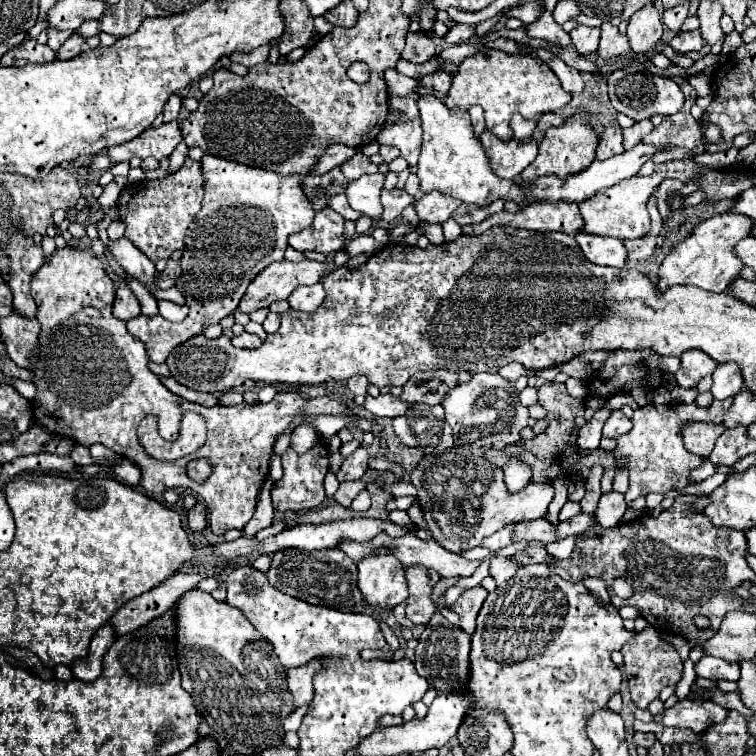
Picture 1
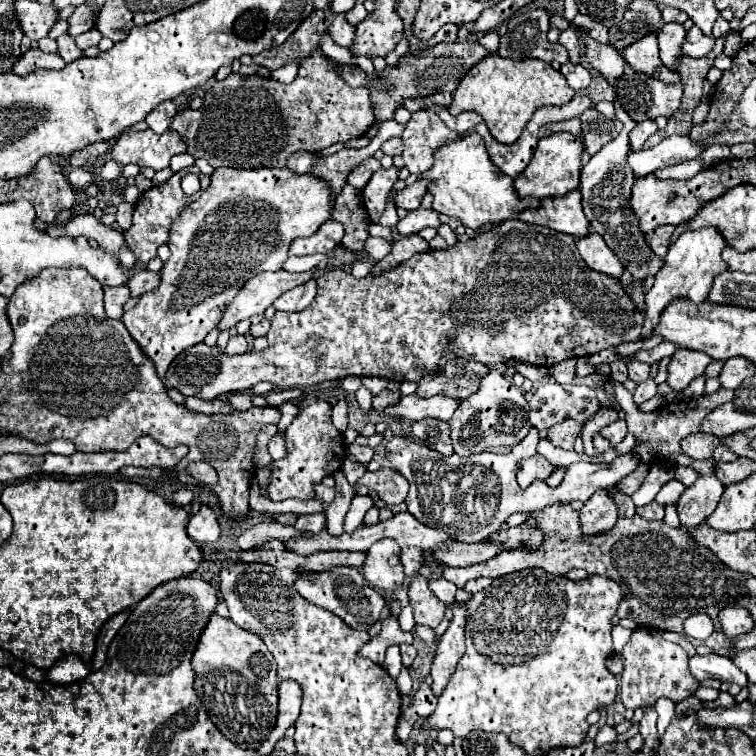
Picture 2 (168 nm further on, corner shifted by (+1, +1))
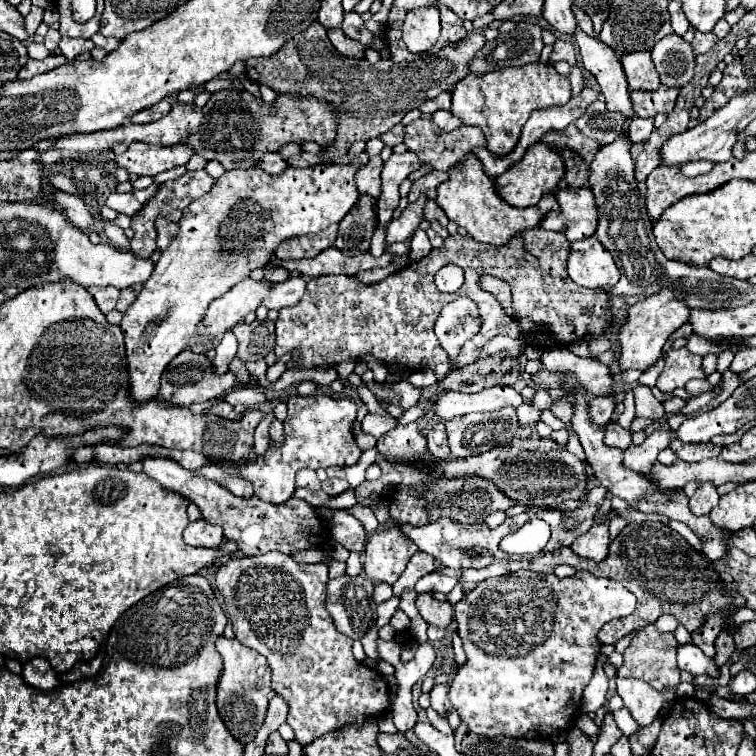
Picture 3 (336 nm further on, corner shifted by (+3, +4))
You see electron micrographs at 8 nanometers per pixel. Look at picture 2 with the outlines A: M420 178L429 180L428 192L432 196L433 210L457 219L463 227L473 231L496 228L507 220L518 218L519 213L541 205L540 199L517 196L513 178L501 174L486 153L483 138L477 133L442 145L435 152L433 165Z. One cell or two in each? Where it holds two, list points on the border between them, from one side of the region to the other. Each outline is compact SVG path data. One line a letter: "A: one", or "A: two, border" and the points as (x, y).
A: one

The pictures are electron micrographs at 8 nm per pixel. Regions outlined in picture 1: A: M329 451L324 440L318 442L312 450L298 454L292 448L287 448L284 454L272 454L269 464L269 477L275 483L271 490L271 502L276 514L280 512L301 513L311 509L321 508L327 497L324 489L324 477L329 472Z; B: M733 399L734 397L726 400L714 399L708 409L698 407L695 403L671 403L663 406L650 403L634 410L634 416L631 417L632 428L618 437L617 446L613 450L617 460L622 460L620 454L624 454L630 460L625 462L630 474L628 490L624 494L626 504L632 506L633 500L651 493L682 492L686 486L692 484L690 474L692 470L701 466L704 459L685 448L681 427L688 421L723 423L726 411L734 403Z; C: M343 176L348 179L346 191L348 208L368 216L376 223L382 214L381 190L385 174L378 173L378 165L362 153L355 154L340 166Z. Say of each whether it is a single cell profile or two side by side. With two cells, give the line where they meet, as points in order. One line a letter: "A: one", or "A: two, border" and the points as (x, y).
A: two, border (281, 455), (282, 474), (274, 482)
B: one
C: two, border (377, 173), (364, 174), (348, 181)

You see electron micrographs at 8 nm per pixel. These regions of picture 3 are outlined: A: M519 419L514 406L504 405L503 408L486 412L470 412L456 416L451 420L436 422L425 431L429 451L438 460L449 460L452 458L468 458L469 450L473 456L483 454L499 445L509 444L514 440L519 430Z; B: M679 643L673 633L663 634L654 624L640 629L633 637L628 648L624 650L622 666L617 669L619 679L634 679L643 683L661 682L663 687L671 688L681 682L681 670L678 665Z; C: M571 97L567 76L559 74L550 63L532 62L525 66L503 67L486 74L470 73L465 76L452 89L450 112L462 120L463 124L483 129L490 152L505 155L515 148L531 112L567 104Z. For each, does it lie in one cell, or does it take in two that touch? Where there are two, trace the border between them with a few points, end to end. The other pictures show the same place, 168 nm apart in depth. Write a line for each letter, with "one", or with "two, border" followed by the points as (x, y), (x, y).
A: two, border (444, 423), (447, 444), (453, 457)
B: one
C: one

